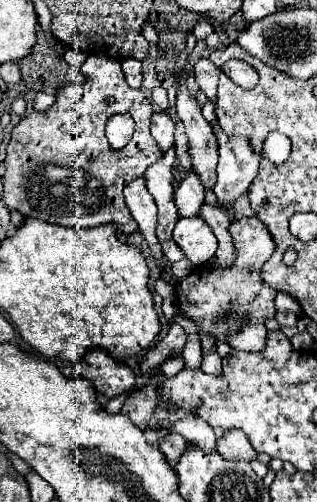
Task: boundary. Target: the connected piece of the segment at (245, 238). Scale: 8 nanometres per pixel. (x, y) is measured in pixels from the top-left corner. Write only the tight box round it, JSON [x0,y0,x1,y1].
[176,217,276,341]

